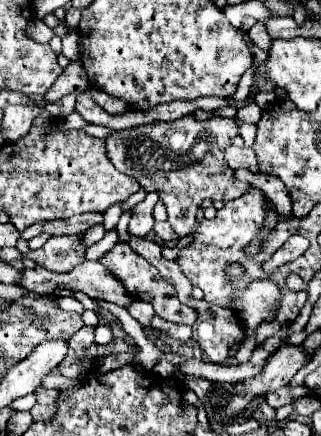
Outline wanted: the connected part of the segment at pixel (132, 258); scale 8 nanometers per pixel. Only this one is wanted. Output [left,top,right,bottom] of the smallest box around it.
[100,243,198,325]

